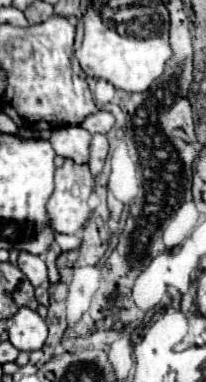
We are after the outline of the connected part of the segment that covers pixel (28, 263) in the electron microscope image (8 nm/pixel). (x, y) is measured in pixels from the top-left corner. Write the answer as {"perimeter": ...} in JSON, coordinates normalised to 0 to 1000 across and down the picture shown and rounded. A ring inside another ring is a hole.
{"perimeter":[[[92,660],[92,702],[160,749],[199,749],[228,738],[228,696],[199,670],[170,670],[150,660]]]}

